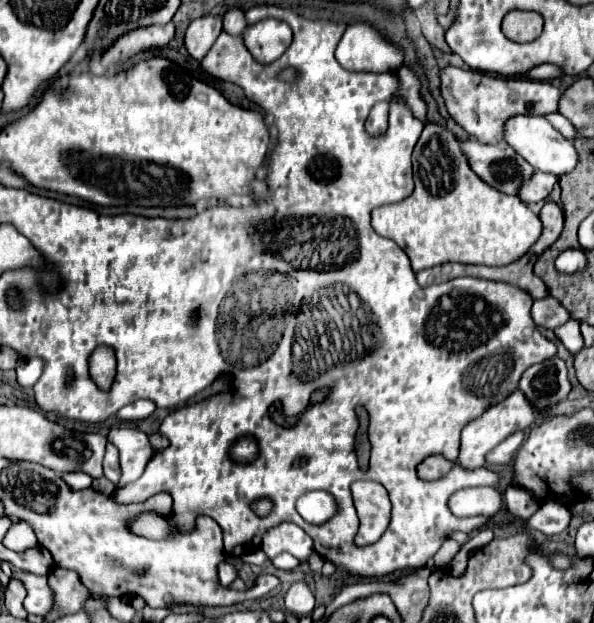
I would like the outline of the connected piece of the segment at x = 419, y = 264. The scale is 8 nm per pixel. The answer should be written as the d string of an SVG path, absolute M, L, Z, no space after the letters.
M427 122L425 130L413 150L413 194L397 204L379 206L371 212L371 224L375 232L383 238L393 240L411 260L415 272L439 266L445 262L461 262L461 264L485 264L485 266L507 266L519 260L541 236L541 220L533 214L519 196L503 194L471 172L467 164L467 156L459 148L459 138L445 126Z

